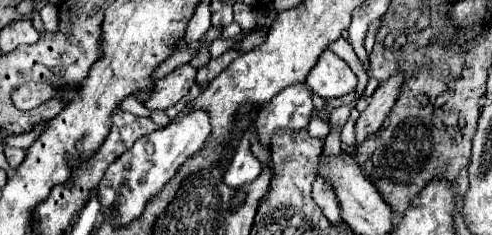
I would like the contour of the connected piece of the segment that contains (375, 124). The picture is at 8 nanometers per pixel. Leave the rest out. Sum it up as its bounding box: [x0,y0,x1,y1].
[356,73,404,143]

